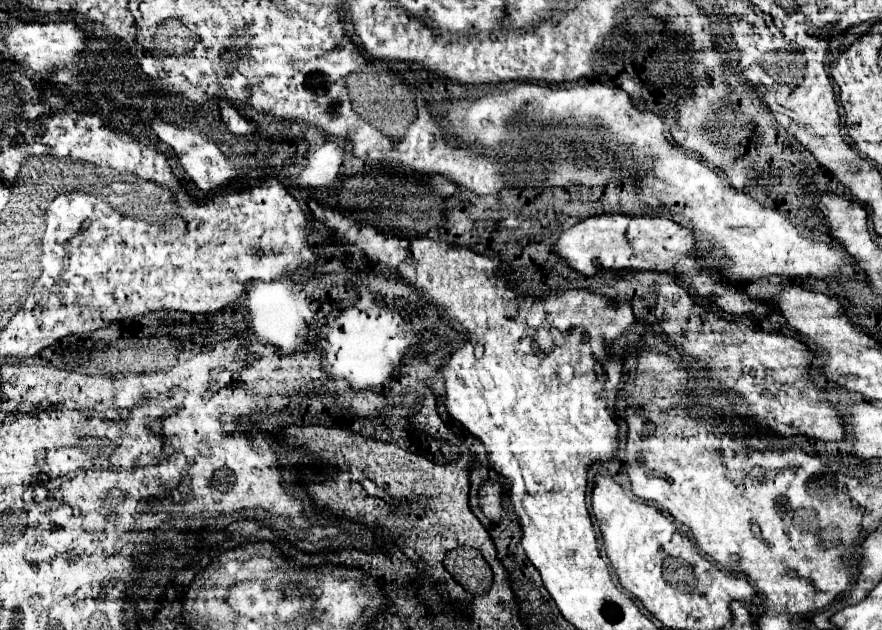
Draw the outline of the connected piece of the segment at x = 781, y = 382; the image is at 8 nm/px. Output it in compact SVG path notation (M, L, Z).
M676 284L660 288L656 318L662 330L672 336L686 354L706 364L712 378L748 400L752 410L758 412L758 426L772 428L782 436L804 434L826 442L846 438L840 412L826 400L810 376L814 354L800 340L752 330L742 320L726 320L694 302L692 294Z

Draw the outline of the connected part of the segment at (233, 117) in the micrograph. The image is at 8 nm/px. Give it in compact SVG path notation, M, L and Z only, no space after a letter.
M220 100L220 112L222 112L222 120L226 122L226 126L230 128L232 134L236 136L244 136L244 134L256 134L256 122L250 120L248 116L244 116L238 108L230 106L226 100Z

